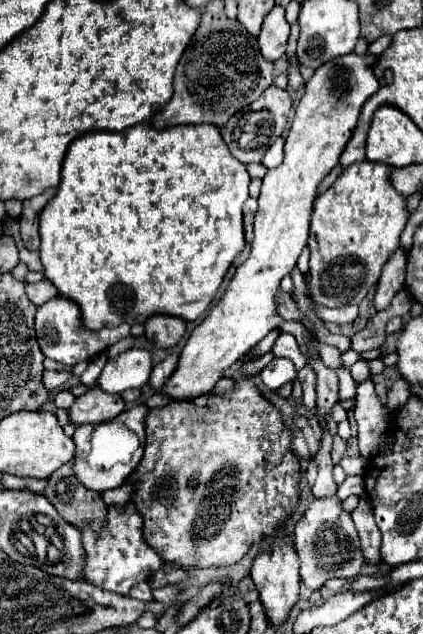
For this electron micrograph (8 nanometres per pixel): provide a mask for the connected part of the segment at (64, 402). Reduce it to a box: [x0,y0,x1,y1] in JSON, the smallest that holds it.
[54,391,74,409]

